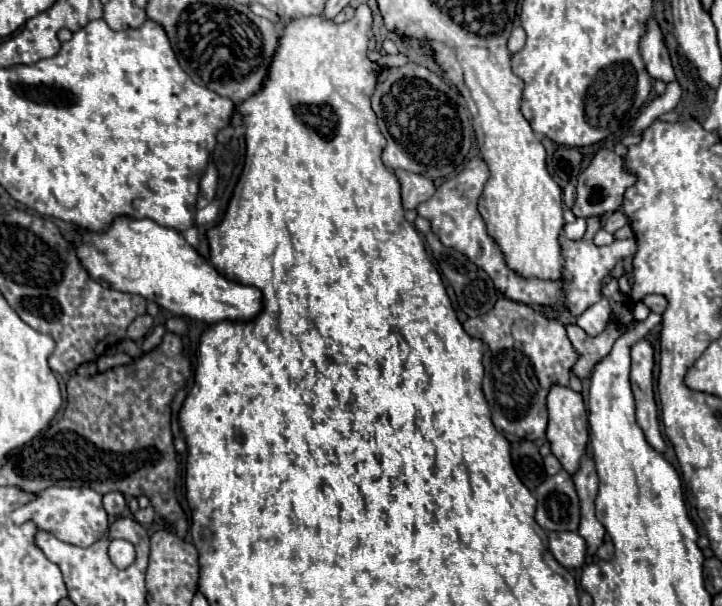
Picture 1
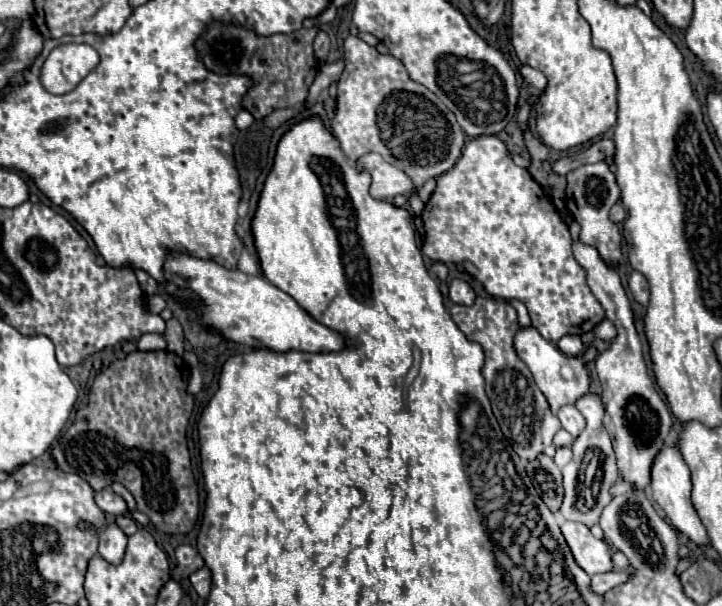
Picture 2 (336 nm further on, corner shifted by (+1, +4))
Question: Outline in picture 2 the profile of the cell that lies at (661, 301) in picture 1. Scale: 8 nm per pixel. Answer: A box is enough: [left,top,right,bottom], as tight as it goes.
[629,272,649,306]

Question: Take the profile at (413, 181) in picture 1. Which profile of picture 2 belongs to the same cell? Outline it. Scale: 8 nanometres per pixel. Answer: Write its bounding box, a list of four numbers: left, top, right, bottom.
[357,154,415,198]

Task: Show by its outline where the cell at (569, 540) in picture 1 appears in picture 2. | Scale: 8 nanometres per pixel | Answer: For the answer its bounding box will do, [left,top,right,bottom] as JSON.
[561,522,613,576]

